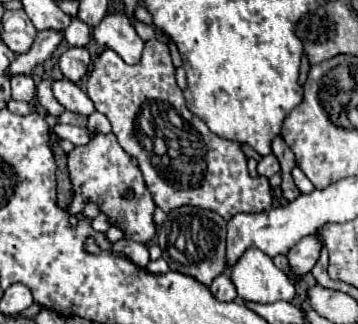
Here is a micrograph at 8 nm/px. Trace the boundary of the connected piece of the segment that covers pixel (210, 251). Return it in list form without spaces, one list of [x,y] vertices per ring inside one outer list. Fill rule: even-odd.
[[[180,206],[168,214],[168,220],[158,230],[158,246],[170,270],[192,276],[204,286],[226,272],[226,220],[210,210]]]

